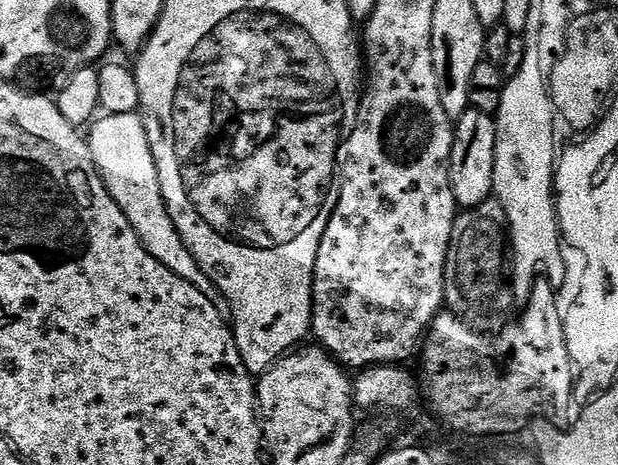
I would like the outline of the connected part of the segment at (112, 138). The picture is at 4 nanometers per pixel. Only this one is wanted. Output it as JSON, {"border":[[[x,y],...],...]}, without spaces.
{"border":[[[140,113],[105,114],[98,117],[88,127],[87,141],[107,192],[113,197],[115,204],[119,204],[123,216],[127,216],[131,228],[135,228],[143,248],[147,248],[147,252],[151,252],[151,256],[155,256],[155,260],[159,260],[163,268],[171,268],[175,276],[199,288],[203,296],[216,299],[218,293],[215,284],[203,272],[203,268],[199,268],[195,256],[191,256],[191,252],[183,244],[183,236],[179,236],[167,212],[155,156],[151,152],[145,121],[142,120]]]}

